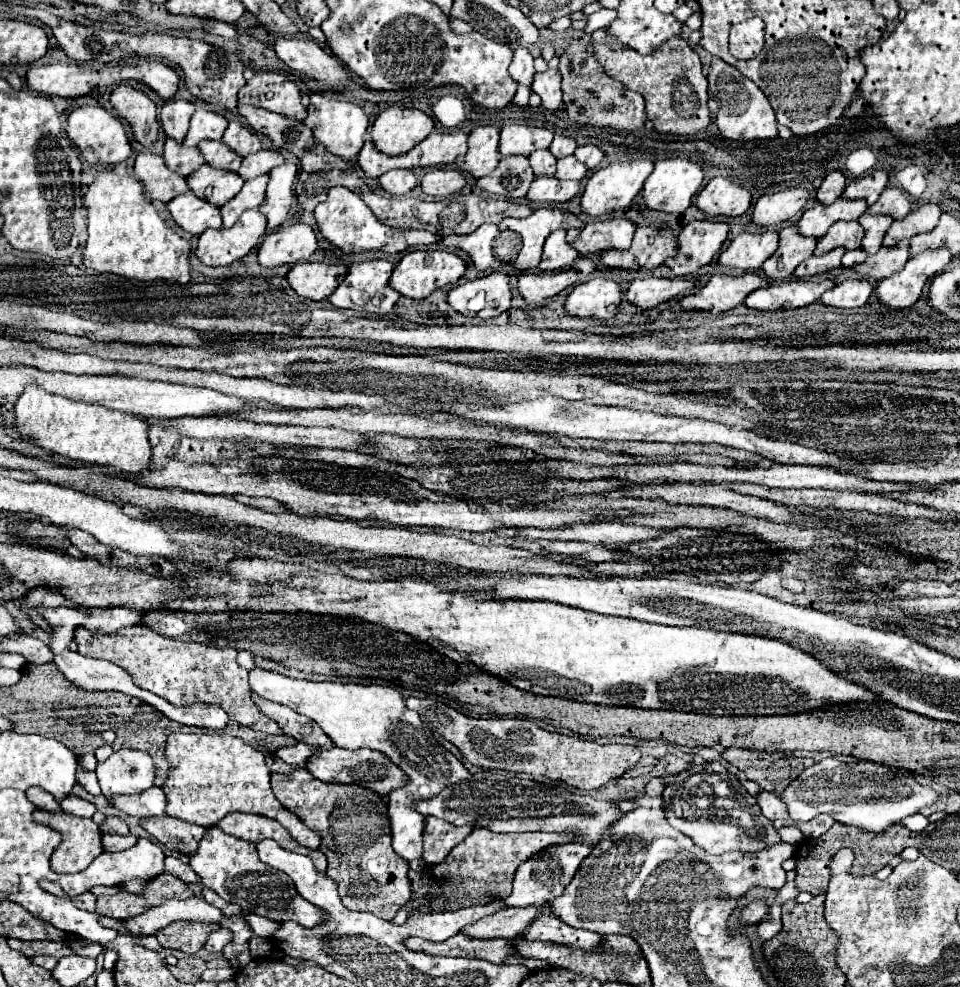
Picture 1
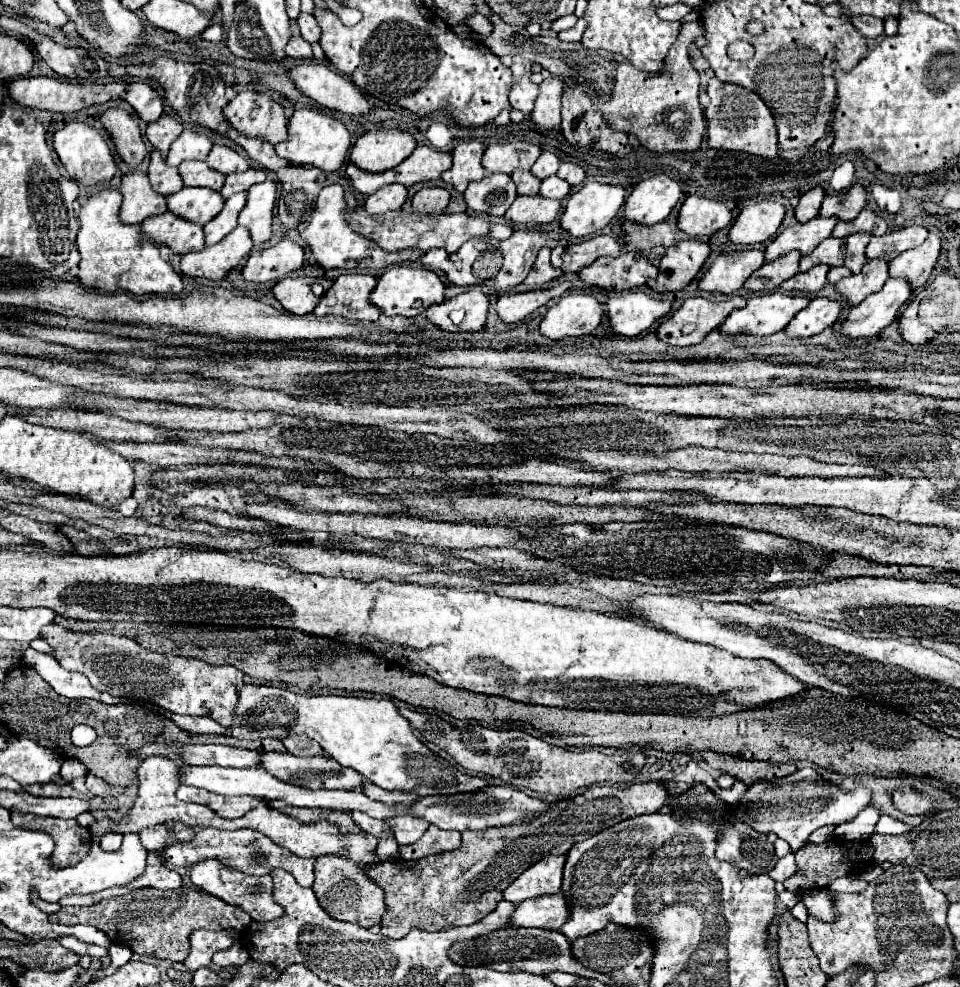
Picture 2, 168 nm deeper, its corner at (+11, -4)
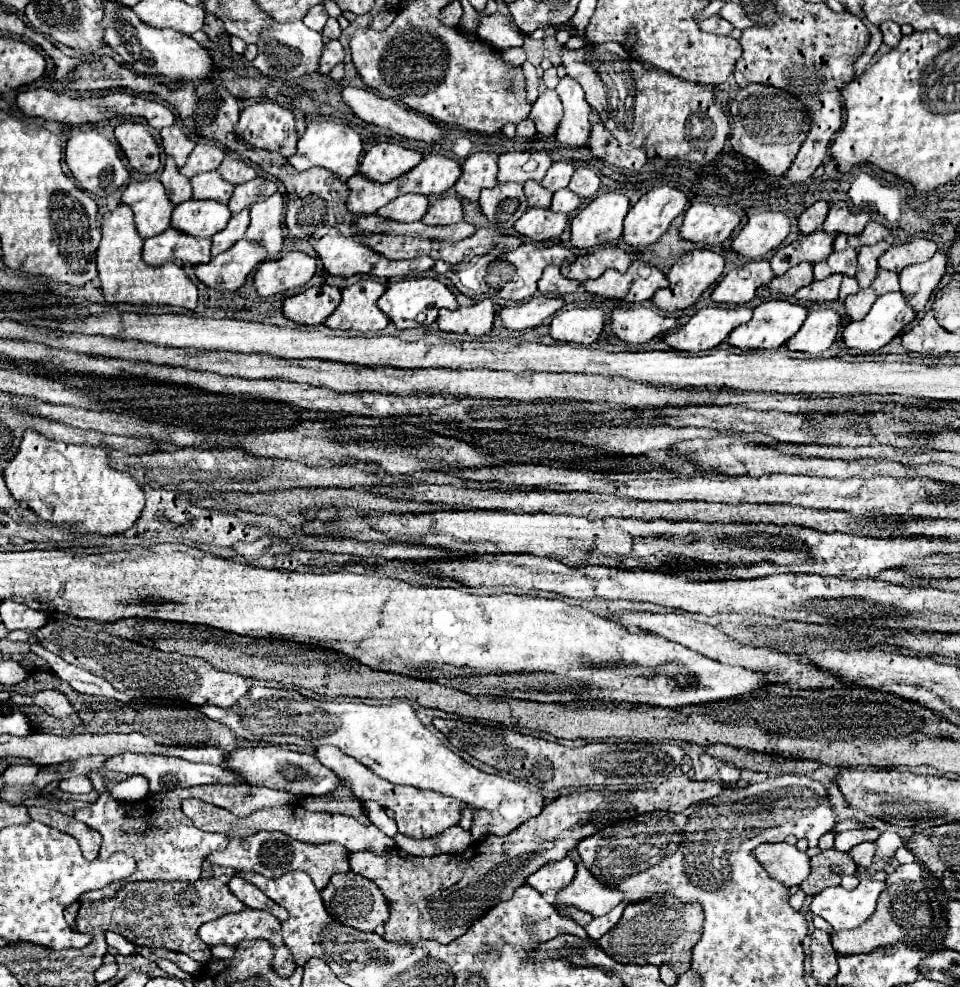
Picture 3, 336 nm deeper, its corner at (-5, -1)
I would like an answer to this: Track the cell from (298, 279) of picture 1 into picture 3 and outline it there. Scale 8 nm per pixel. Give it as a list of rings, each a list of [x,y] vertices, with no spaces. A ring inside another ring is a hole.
[[[322,283],[292,297],[286,297],[284,315],[296,323],[318,325],[326,321],[326,317],[338,307],[338,303],[340,303],[340,289]]]

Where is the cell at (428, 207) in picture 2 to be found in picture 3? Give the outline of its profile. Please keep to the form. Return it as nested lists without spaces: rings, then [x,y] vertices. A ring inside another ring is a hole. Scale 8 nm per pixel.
[[[452,193],[434,201],[428,207],[426,215],[422,217],[426,225],[450,225],[450,223],[458,223],[460,219],[462,219],[462,203]]]

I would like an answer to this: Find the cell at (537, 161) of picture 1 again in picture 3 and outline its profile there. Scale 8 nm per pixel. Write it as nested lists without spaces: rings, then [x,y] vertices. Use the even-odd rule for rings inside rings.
[[[526,181],[524,193],[528,199],[528,207],[548,207],[552,201],[552,193],[542,187],[540,181]]]

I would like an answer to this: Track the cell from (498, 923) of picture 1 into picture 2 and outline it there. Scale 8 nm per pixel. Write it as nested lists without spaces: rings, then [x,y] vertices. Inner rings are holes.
[[[558,892],[520,902],[512,914],[512,926],[560,930],[568,916],[570,916],[568,902],[564,900],[564,894]]]

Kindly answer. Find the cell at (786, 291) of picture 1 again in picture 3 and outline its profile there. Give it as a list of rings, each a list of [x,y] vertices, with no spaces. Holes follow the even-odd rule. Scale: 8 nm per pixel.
[[[766,299],[754,309],[754,317],[750,319],[750,323],[736,327],[728,335],[728,343],[734,347],[740,347],[744,351],[748,351],[748,349],[776,349],[776,347],[784,345],[792,335],[798,333],[798,329],[802,327],[806,317],[808,317],[808,307],[804,307],[804,305],[782,301],[782,299]]]

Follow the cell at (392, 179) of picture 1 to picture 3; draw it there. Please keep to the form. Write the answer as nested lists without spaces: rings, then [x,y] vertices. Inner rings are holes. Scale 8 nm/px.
[[[406,193],[396,197],[394,201],[390,201],[388,205],[384,205],[382,209],[378,209],[378,215],[386,217],[386,219],[394,219],[394,221],[418,221],[422,219],[422,215],[428,209],[428,201],[424,195],[418,193]]]

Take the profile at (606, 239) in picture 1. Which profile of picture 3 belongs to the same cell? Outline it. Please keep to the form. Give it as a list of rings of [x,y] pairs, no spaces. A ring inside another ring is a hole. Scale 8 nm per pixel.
[[[602,245],[602,247],[596,247],[588,255],[576,257],[576,261],[570,267],[568,277],[584,283],[588,279],[600,277],[606,269],[618,269],[620,273],[624,273],[628,269],[628,265],[630,265],[630,255],[626,251],[622,251],[620,247]]]

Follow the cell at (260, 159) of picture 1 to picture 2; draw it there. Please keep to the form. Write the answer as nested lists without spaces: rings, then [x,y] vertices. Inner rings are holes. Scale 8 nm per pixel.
[[[246,170],[246,172],[238,172],[238,174],[230,174],[220,190],[220,196],[224,200],[228,200],[232,194],[236,192],[244,192],[248,190],[252,184],[256,182],[264,182],[266,180],[266,172],[264,170]]]

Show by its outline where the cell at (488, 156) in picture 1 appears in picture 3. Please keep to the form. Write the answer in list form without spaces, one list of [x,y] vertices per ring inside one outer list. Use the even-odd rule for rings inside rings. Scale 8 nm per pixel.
[[[486,151],[472,153],[462,165],[462,175],[456,181],[454,191],[460,197],[478,201],[478,195],[484,187],[494,187],[498,183],[496,173],[498,173],[498,167],[496,167],[494,153],[486,153]]]

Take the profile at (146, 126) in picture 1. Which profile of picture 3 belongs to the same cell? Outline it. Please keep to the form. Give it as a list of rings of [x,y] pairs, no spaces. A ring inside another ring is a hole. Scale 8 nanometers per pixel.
[[[122,121],[116,127],[114,137],[136,171],[154,173],[160,167],[160,149],[146,125],[138,121]]]

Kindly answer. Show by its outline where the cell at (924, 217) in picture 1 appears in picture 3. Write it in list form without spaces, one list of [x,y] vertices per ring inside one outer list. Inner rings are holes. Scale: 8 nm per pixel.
[[[916,237],[916,239],[910,241],[910,243],[892,245],[892,247],[878,259],[878,267],[900,273],[900,269],[904,269],[906,265],[920,263],[920,261],[926,261],[928,257],[932,257],[932,253],[936,253],[936,249],[938,249],[936,241],[926,239],[926,237]]]

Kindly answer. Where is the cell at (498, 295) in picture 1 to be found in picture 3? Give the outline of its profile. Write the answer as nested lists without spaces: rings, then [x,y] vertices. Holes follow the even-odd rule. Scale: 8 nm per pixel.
[[[482,299],[470,307],[458,307],[454,311],[440,309],[438,327],[440,331],[466,333],[466,335],[486,335],[490,333],[494,323],[494,303],[490,299]]]

